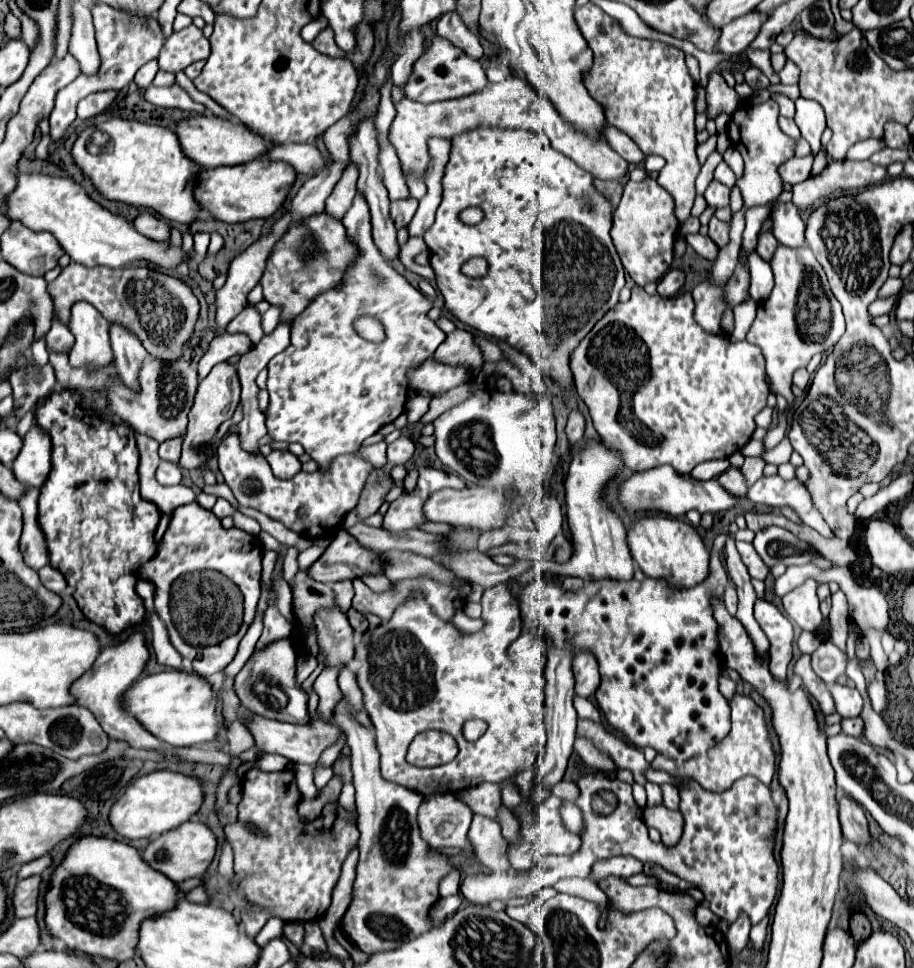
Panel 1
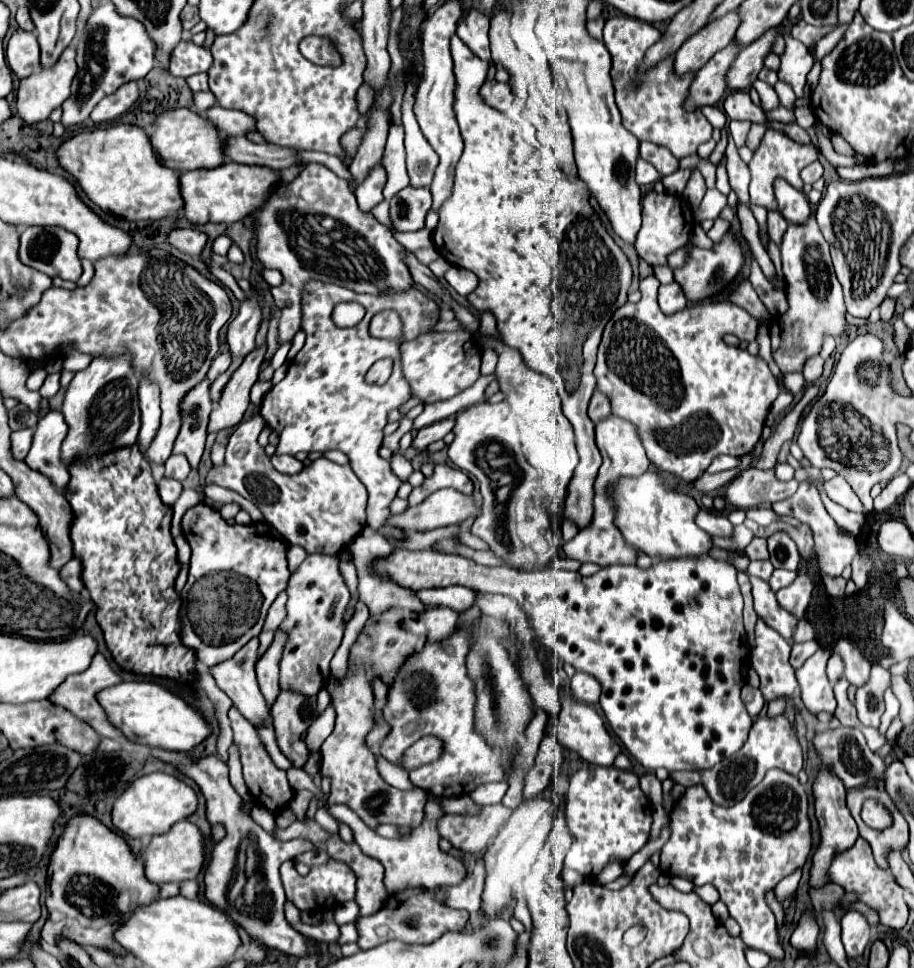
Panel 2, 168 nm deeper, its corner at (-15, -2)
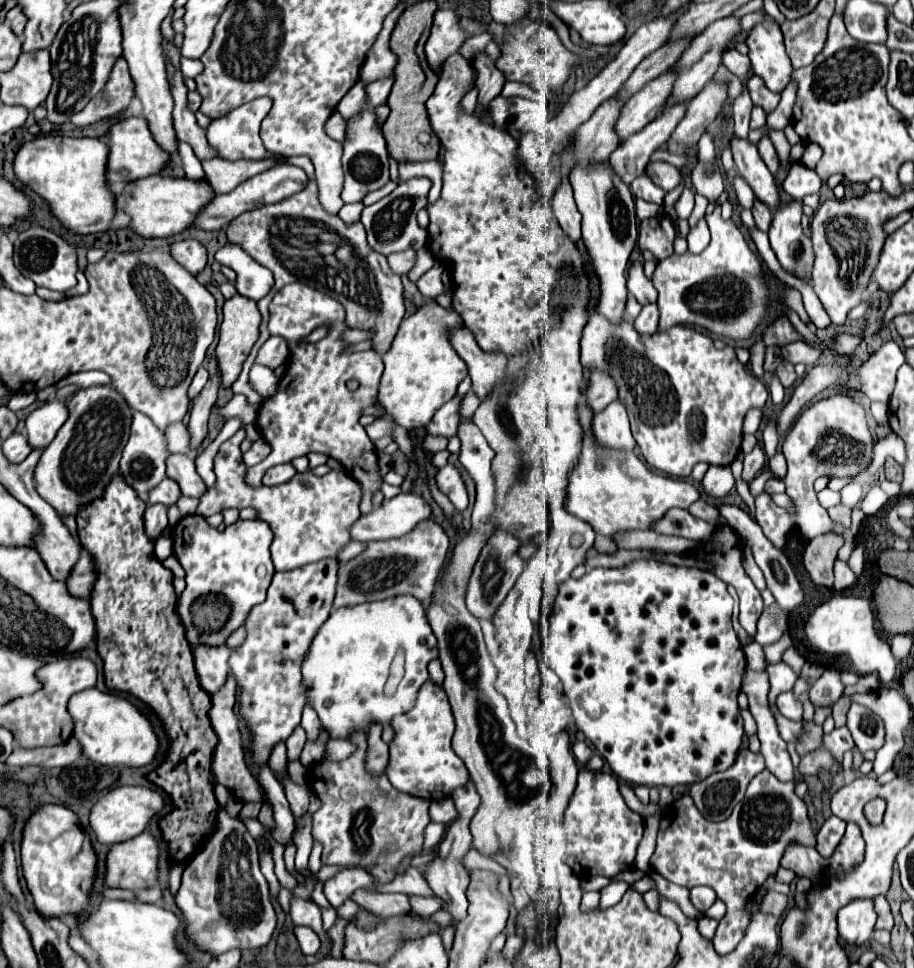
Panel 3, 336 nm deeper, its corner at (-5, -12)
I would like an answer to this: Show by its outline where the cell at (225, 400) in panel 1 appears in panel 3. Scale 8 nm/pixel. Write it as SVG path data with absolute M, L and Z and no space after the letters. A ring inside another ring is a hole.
M235 295L231 297L229 301L225 301L223 305L223 321L219 325L219 345L217 345L217 361L219 361L219 367L223 371L223 387L229 389L241 369L243 369L243 363L247 359L247 355L251 353L253 345L257 343L259 339L259 327L261 327L261 313L257 309L257 303L249 297L243 297L243 295Z

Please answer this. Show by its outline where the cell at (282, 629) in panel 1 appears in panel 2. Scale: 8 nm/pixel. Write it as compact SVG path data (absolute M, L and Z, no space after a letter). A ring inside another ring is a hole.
M275 633L275 641L257 663L257 683L267 707L271 707L279 695L279 649L283 649L283 639L285 633Z

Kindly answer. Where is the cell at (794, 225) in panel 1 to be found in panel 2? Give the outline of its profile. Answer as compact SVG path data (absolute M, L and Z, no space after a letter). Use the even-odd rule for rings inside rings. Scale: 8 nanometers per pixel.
M775 179L773 191L775 191L777 205L779 205L779 213L789 223L803 223L803 221L807 221L807 217L811 215L811 205L809 205L807 197L801 191L793 189L783 179Z

